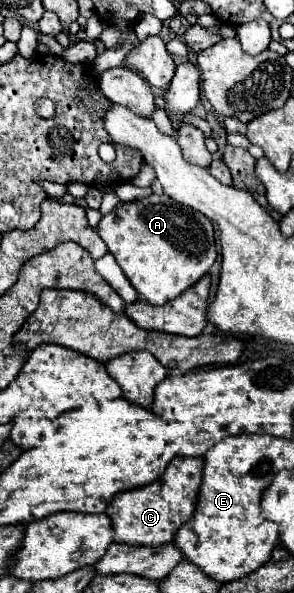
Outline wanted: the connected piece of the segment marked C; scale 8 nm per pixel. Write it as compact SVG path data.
M175 456L169 462L161 480L155 480L143 488L117 494L107 508L107 514L113 520L115 542L141 546L161 546L173 542L177 530L195 514L197 496L203 482L203 466L203 458Z

